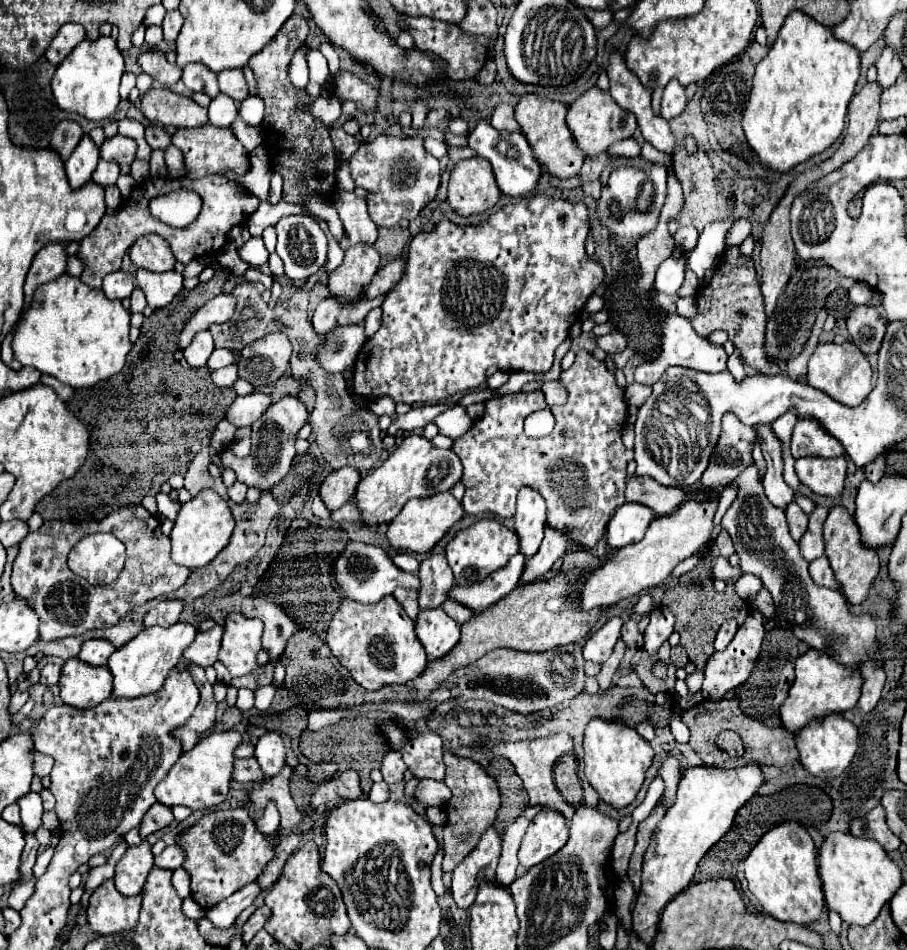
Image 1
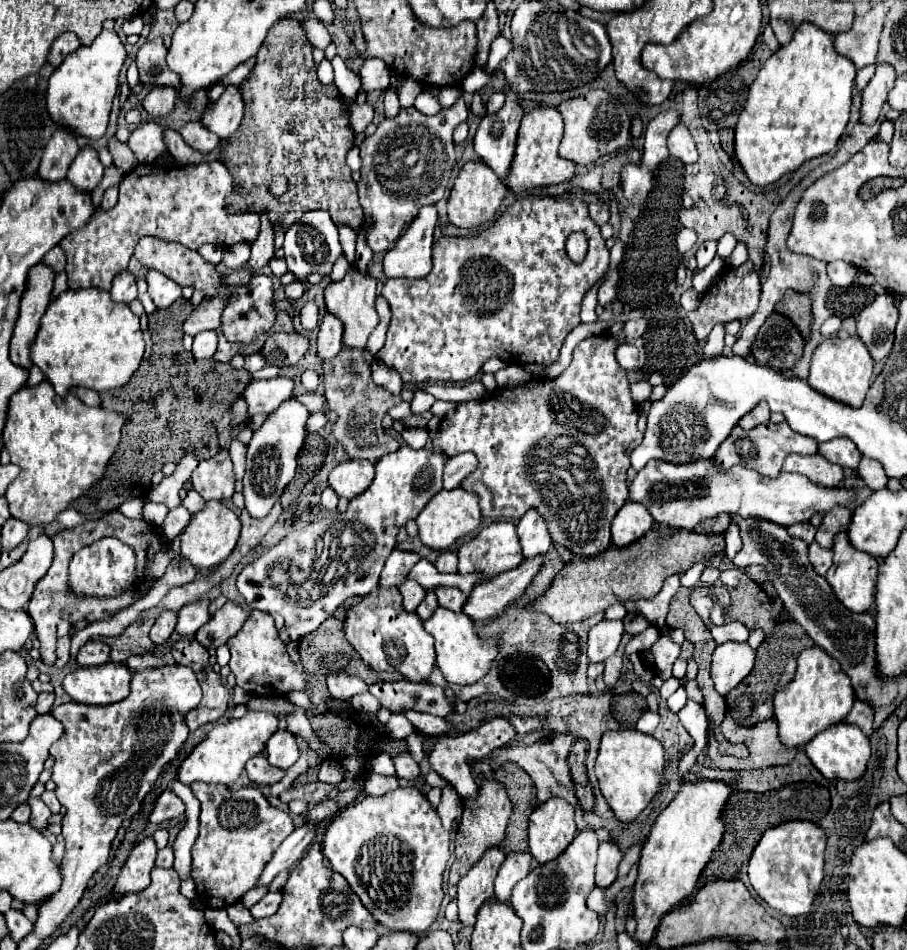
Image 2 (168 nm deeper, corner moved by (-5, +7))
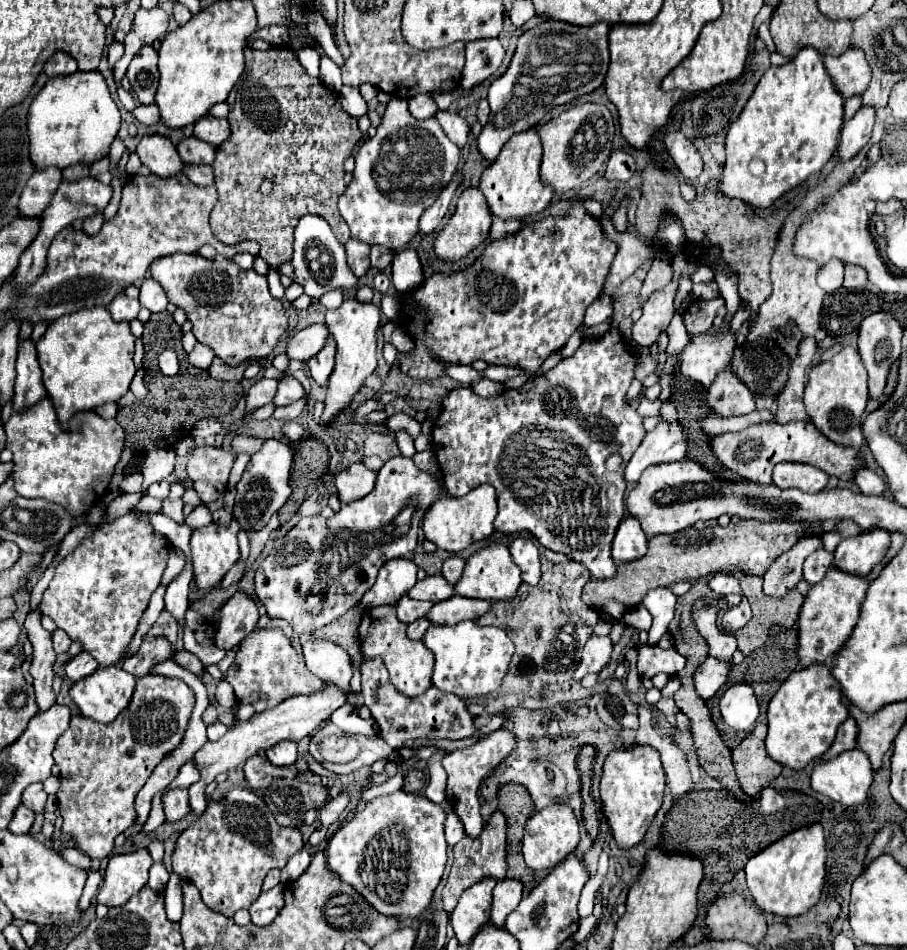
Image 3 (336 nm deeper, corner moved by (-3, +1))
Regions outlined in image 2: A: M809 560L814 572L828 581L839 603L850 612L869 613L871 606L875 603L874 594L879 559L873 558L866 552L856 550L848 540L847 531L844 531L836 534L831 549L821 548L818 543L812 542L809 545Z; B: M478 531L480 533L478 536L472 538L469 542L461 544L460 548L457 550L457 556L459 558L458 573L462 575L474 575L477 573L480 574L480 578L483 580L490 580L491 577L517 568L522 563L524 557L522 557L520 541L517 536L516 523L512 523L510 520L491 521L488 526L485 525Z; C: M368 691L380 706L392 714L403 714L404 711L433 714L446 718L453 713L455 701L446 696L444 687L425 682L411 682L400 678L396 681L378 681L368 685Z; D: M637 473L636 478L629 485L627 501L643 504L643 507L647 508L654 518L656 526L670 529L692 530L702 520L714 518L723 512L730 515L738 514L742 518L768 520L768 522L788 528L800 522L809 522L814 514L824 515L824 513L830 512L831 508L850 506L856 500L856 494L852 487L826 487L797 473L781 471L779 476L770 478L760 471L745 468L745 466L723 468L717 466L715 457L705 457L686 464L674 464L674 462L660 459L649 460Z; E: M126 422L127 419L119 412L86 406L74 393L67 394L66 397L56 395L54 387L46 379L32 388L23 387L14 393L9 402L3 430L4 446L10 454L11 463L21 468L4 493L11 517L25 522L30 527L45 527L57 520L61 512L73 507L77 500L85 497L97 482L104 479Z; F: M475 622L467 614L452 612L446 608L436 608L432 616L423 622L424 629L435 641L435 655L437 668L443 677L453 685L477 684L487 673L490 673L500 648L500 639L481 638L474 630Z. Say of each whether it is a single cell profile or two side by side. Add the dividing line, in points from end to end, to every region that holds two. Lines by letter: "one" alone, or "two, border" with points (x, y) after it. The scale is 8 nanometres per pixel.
A: two, border (831, 549), (831, 564), (823, 576)
B: one
C: one
D: one
E: one
F: one

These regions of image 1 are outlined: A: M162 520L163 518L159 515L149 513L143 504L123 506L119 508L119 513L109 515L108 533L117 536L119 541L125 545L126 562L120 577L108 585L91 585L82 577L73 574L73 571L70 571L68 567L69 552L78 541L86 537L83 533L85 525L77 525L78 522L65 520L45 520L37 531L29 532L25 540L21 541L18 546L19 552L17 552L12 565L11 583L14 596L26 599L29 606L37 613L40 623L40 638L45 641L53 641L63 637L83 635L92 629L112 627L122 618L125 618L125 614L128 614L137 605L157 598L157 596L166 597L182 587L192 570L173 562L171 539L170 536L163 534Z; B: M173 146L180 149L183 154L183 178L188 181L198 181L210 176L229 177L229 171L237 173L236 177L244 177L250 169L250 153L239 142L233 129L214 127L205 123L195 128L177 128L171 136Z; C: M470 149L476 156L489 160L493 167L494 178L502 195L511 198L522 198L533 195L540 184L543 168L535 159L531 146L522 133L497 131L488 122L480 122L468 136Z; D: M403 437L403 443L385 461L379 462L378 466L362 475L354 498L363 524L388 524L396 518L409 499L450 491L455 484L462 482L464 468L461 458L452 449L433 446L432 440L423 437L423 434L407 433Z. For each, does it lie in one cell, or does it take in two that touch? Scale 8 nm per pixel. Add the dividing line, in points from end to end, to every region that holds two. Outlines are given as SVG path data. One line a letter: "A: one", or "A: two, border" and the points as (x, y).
A: one
B: one
C: one
D: one

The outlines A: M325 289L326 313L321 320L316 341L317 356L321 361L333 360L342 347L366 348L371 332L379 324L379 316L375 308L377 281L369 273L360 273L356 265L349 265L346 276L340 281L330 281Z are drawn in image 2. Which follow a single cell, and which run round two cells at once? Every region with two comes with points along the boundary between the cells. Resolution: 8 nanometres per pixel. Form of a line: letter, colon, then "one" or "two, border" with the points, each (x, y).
A: two, border (326, 311), (329, 311), (341, 322), (343, 328), (341, 344), (343, 346)

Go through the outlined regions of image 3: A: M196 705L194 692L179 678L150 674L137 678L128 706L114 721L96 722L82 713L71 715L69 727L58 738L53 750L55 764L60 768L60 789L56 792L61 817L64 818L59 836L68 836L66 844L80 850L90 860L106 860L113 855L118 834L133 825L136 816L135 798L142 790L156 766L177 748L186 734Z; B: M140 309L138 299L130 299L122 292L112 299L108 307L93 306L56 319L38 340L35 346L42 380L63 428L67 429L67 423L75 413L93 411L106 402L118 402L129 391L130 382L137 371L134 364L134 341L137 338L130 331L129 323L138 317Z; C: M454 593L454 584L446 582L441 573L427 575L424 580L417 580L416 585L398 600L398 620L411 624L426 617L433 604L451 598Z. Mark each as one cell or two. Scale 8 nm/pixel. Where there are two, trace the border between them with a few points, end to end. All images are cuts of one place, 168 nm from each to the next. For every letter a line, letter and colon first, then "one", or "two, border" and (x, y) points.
A: one
B: two, border (107, 307), (106, 309), (115, 319), (125, 320), (128, 323)
C: two, border (407, 595), (417, 599), (428, 600), (432, 604)

